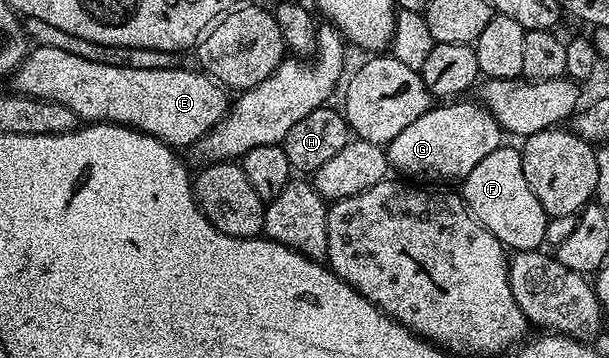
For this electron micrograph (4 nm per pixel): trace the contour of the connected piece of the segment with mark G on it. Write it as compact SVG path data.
M475 101L461 102L434 106L403 129L386 146L390 166L403 173L404 178L417 183L459 183L485 159L485 155L500 148L503 130L487 108Z

